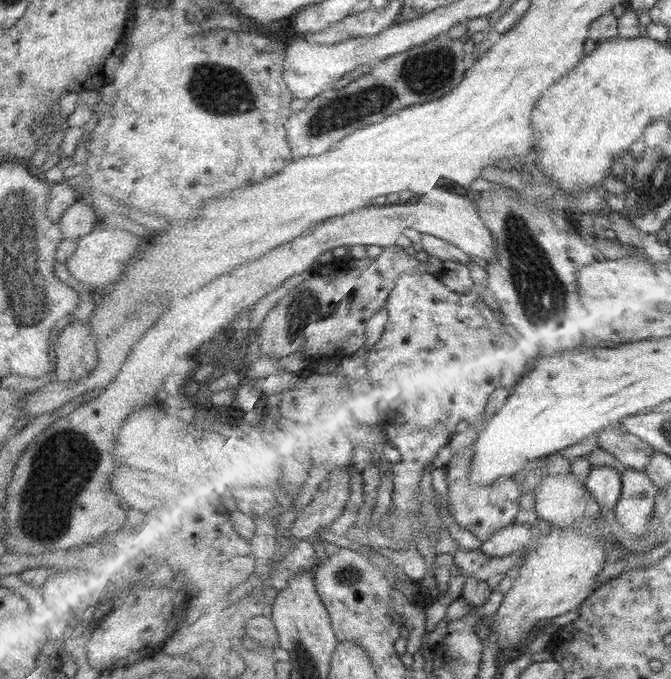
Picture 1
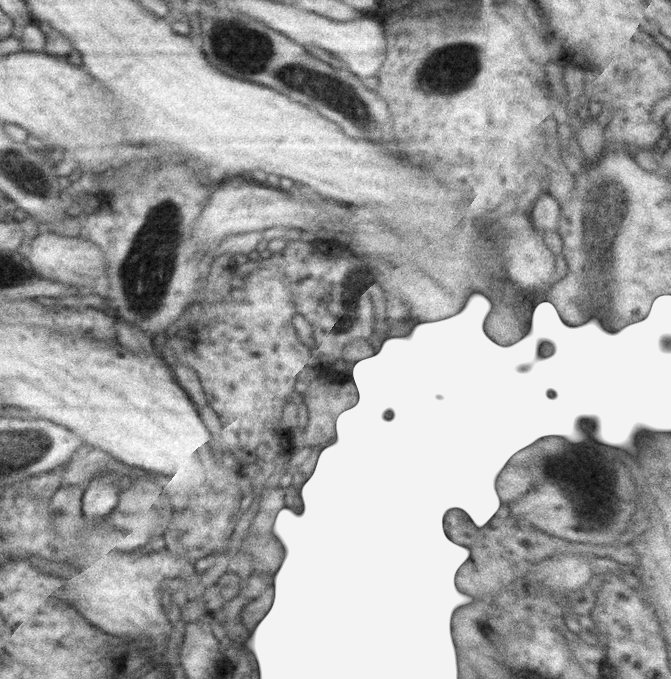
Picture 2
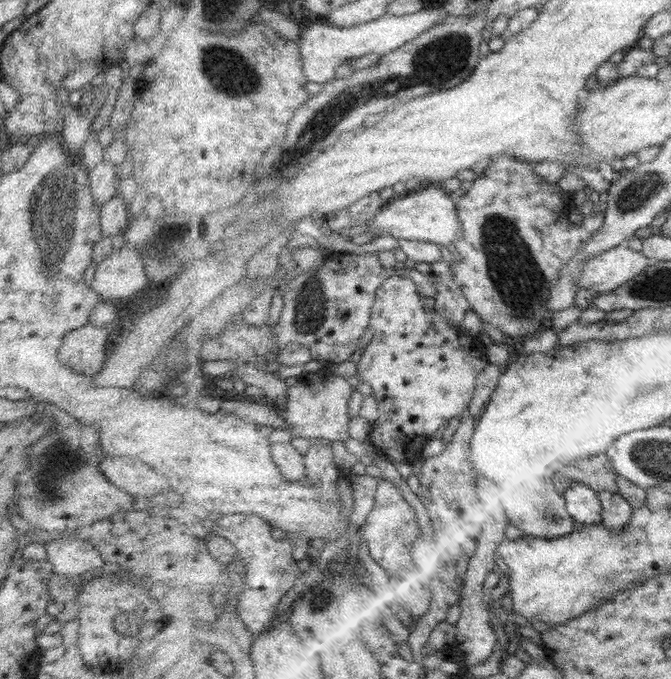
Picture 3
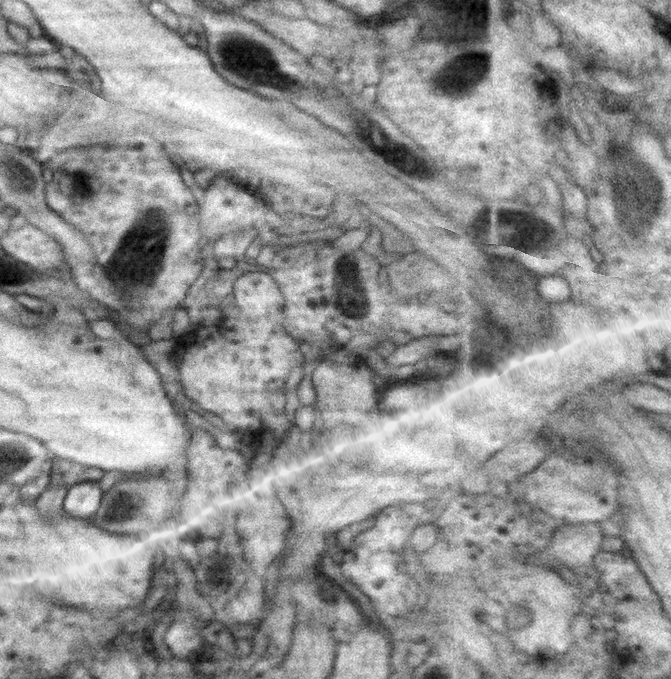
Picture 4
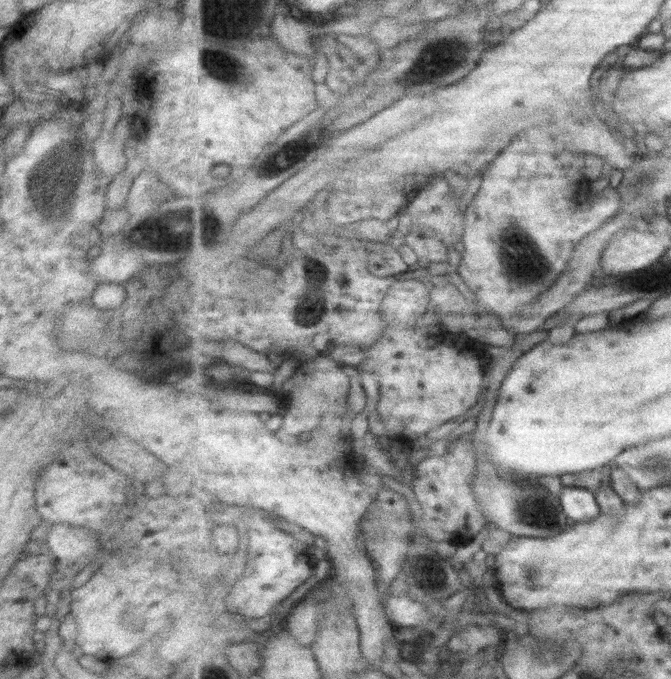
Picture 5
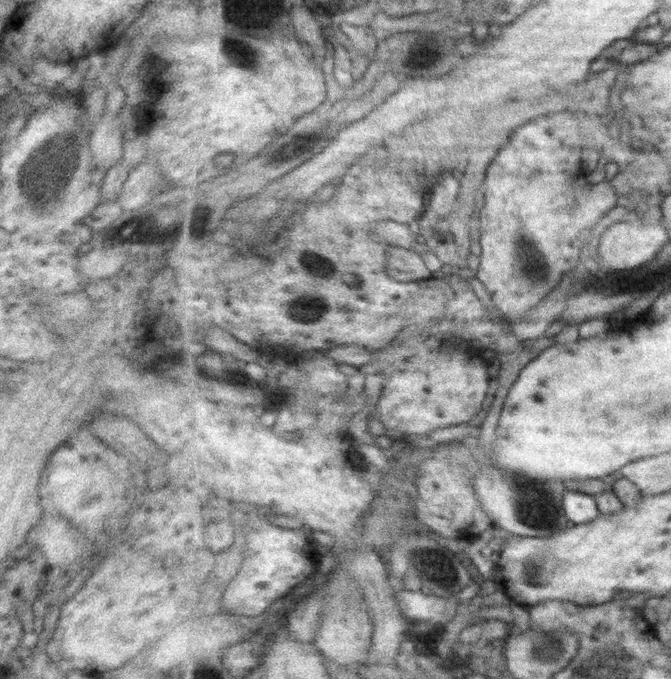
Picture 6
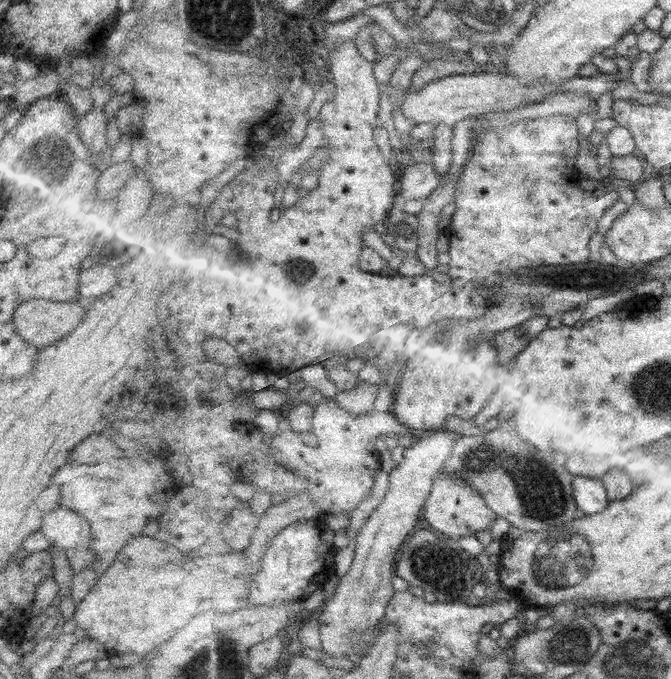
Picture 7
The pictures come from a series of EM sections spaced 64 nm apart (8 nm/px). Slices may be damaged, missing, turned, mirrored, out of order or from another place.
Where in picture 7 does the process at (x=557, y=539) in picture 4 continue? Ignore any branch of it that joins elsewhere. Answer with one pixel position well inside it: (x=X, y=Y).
(x=67, y=529)

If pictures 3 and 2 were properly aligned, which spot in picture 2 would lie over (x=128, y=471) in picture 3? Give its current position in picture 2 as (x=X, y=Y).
(x=512, y=477)

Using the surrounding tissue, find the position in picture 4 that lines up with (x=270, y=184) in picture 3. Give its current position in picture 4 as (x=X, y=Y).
(x=416, y=177)

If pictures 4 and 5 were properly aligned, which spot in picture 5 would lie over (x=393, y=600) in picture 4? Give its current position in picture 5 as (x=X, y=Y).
(x=257, y=602)

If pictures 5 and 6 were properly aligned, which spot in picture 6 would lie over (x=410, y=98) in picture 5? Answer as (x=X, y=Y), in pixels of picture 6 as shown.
(x=404, y=92)

